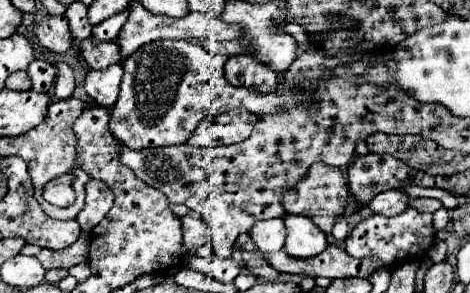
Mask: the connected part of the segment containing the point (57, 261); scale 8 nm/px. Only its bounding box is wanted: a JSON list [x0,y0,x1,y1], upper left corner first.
[21,240,89,270]

